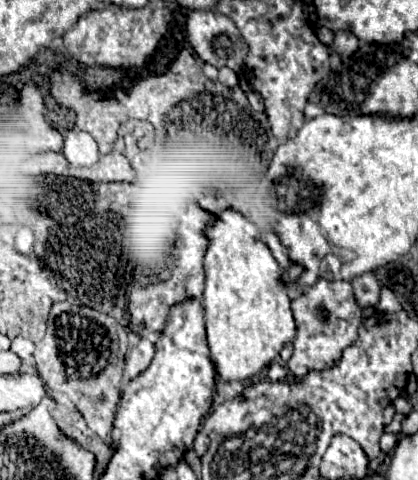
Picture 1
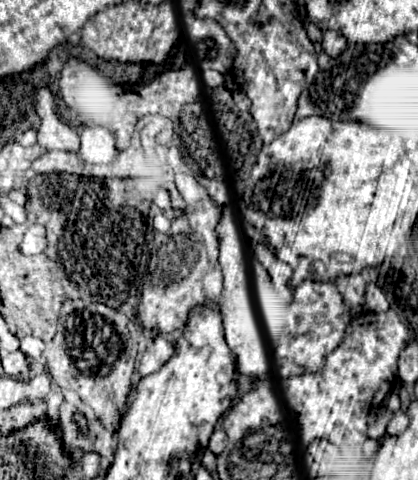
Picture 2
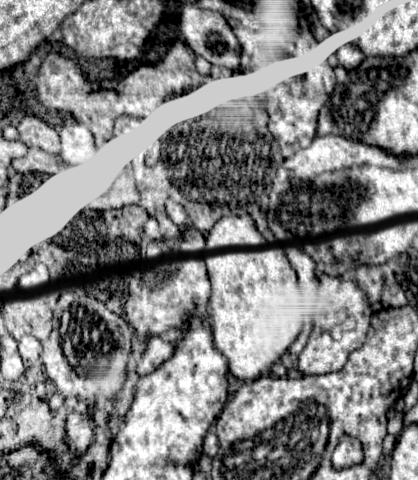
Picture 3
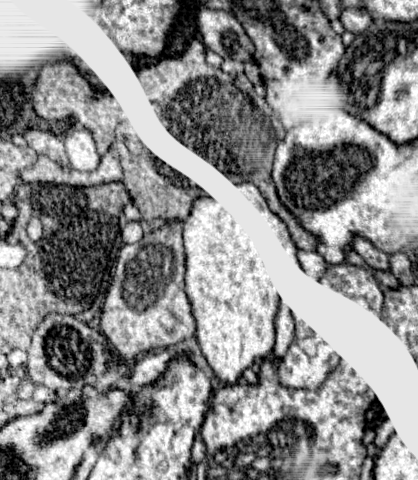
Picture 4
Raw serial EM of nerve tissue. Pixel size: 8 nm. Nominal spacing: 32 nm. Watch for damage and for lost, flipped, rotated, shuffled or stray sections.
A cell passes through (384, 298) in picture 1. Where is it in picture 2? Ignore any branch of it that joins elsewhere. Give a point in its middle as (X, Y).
(375, 301)

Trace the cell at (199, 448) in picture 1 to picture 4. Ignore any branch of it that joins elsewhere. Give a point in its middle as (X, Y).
(200, 448)

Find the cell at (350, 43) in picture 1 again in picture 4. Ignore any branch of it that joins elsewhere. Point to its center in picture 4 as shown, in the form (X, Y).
(356, 20)

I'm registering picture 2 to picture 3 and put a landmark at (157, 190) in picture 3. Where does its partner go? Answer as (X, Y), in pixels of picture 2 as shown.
(168, 166)

